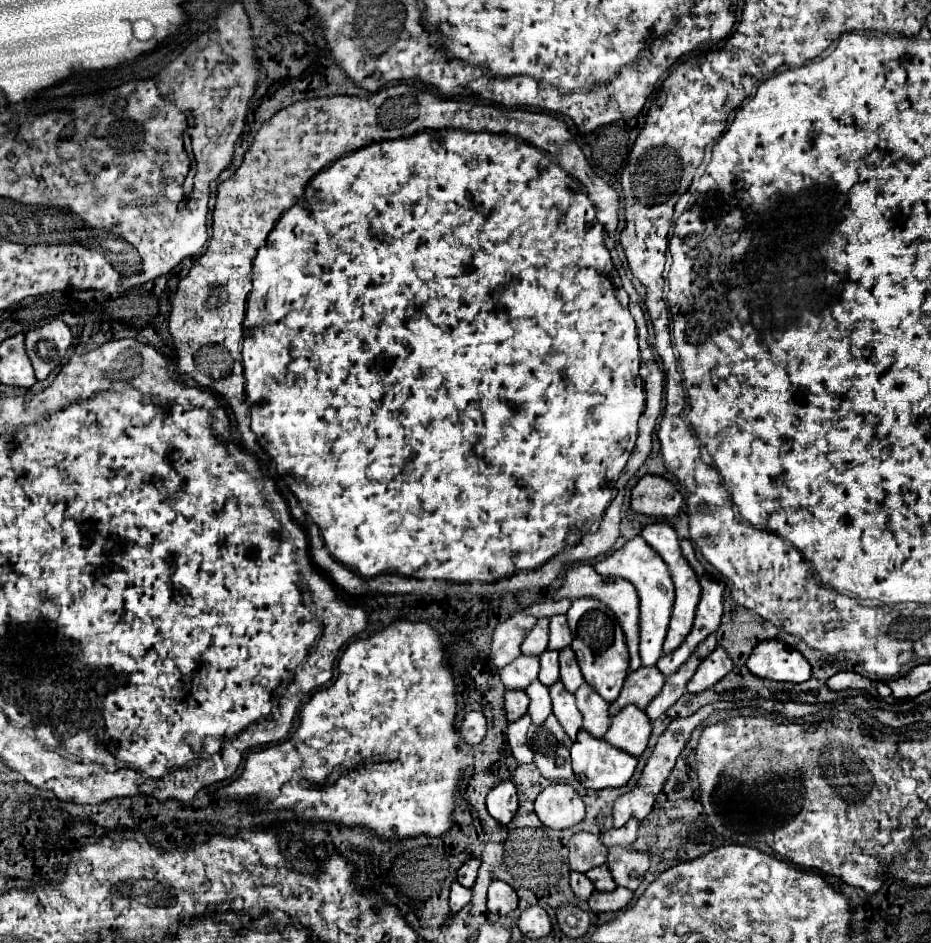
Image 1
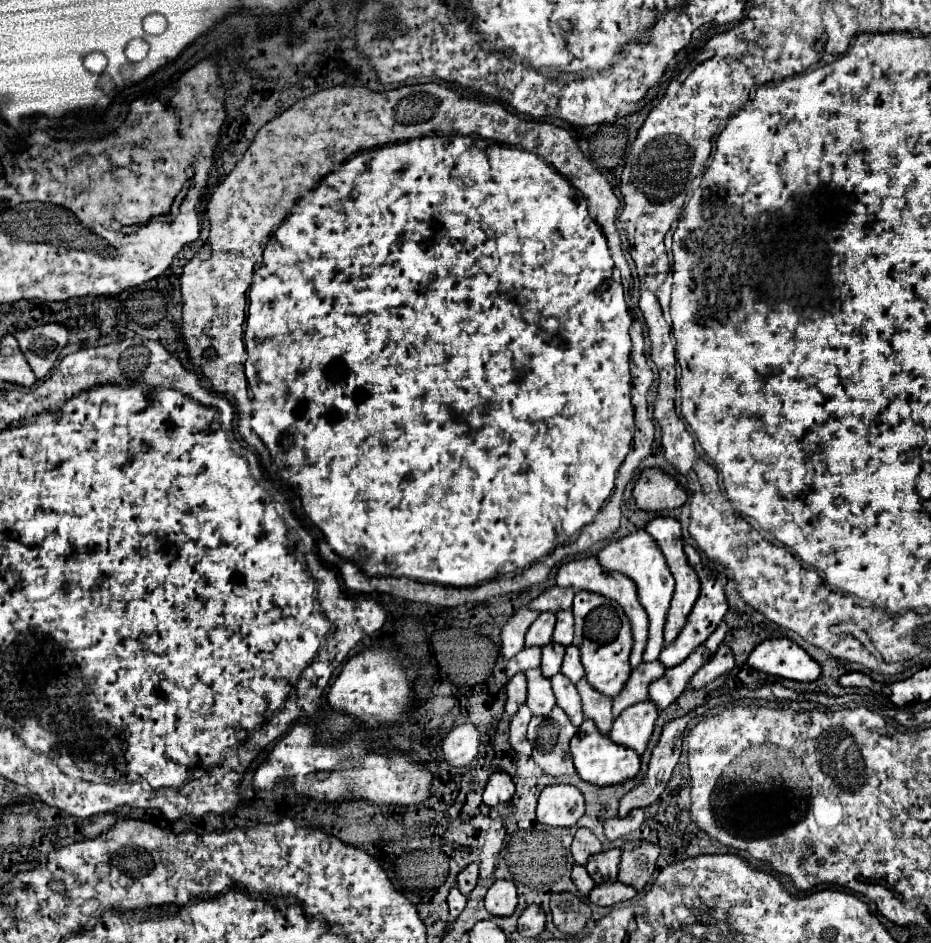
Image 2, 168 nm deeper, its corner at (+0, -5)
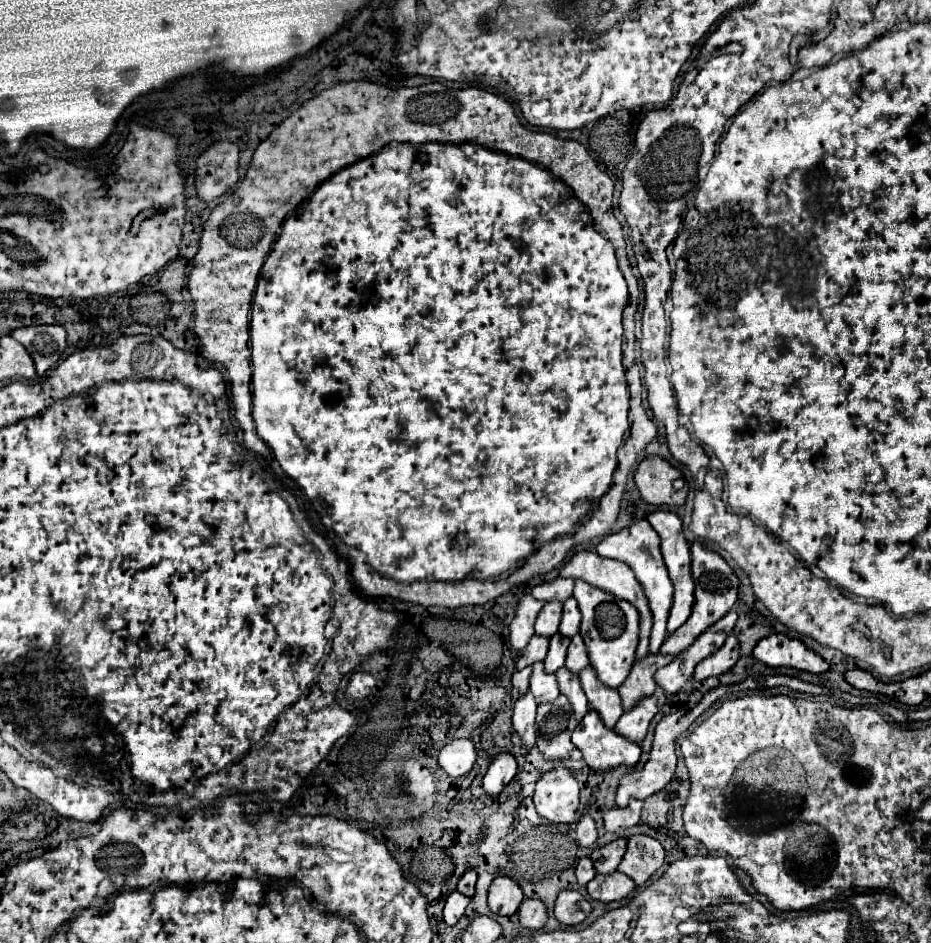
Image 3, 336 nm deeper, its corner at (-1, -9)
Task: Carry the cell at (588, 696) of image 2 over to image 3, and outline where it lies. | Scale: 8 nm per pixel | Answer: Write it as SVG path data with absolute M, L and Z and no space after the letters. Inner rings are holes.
M589 666L585 668L585 672L579 672L579 680L581 680L581 686L583 686L585 694L587 694L589 708L595 710L595 712L601 716L603 724L605 724L609 730L615 728L615 722L617 722L619 716L623 714L621 698L617 696L617 690L605 688L605 686L597 680L593 668L589 668Z

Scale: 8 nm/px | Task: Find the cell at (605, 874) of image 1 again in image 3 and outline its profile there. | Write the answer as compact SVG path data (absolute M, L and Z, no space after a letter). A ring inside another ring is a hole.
M617 838L601 848L593 848L591 852L591 860L595 866L597 874L613 874L617 872L617 866L625 854L627 848L627 840L625 838Z

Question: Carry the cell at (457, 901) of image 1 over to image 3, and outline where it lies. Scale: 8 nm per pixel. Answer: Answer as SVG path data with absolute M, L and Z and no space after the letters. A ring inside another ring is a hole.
M451 892L449 898L447 898L447 904L443 908L443 920L447 926L453 926L463 914L465 914L465 908L469 904L469 898L463 896L461 892Z

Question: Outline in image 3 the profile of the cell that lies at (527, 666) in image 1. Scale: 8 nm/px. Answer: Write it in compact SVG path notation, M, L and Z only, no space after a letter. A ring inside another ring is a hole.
M533 636L529 640L529 644L521 650L521 656L519 656L515 668L523 670L525 666L531 666L535 662L543 662L547 656L547 646L549 646L549 640L545 640L543 636Z

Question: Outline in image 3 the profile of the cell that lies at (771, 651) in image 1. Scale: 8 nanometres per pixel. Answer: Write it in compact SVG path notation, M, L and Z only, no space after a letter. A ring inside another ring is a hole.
M771 634L761 640L753 656L769 668L795 668L809 674L823 674L829 670L829 664L819 654L809 650L801 640L785 634Z

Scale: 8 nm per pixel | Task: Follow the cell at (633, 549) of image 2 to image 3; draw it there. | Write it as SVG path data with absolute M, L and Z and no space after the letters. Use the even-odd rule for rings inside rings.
M639 520L631 528L623 528L621 532L605 536L597 544L597 554L603 556L603 558L613 558L613 560L625 562L635 572L635 578L643 586L643 592L645 592L645 596L649 600L649 608L653 612L651 652L657 654L659 648L661 648L661 644L667 638L667 628L665 626L667 626L667 616L669 616L669 608L671 608L671 600L673 600L673 584L669 580L667 566L665 566L661 550L659 550L659 536L657 536L657 532L651 528L651 524L647 520Z

